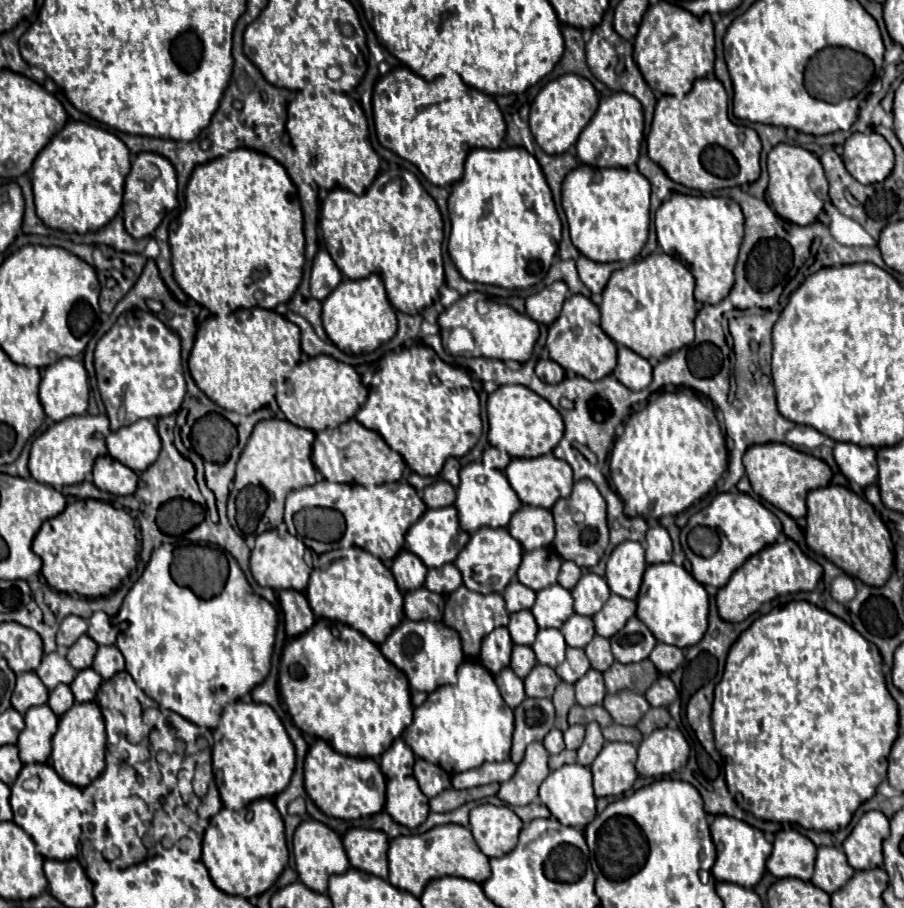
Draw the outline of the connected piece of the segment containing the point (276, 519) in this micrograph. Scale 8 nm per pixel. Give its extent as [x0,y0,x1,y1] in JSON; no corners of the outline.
[234,419,316,533]

